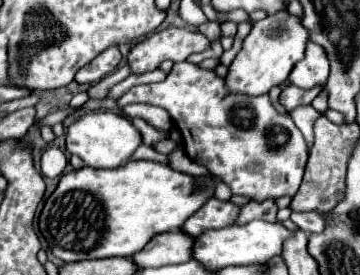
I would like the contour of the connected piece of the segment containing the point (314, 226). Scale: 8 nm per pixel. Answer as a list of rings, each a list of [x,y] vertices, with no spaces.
[[[293,211],[291,213],[291,221],[299,229],[303,229],[307,233],[321,233],[325,229],[325,225],[327,225],[325,215],[319,213],[319,211],[301,211],[301,213],[299,211]]]

